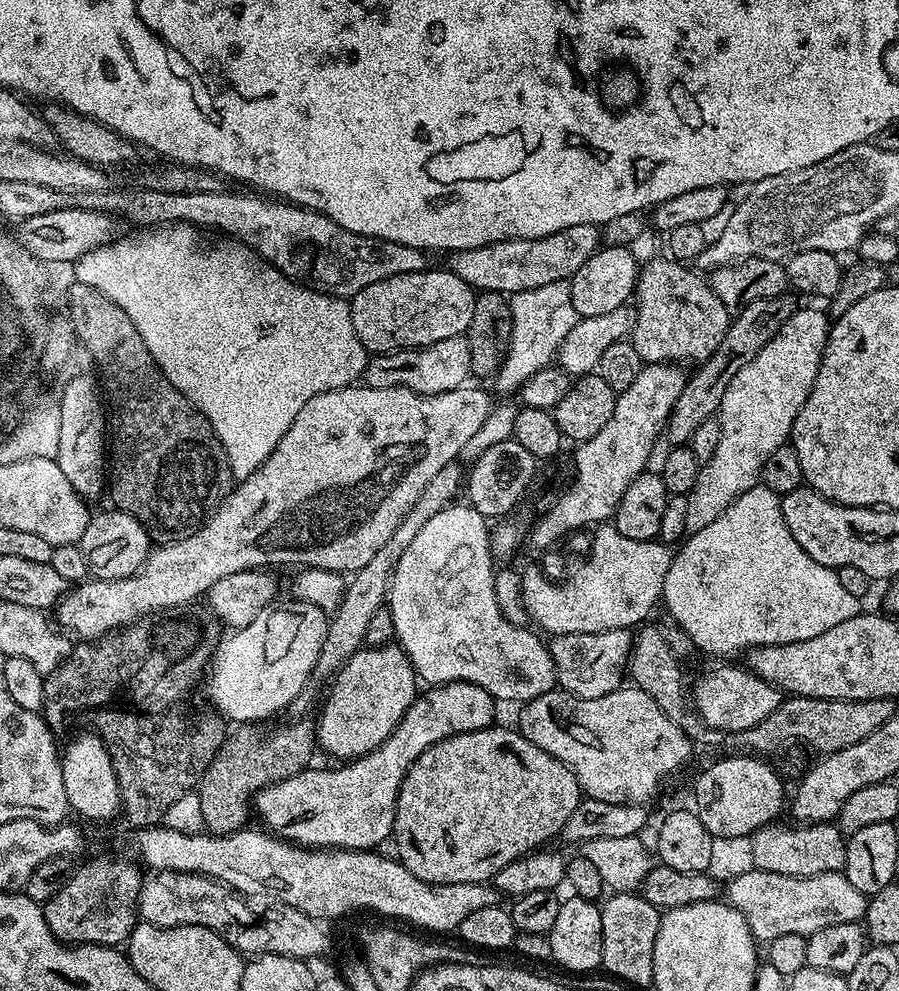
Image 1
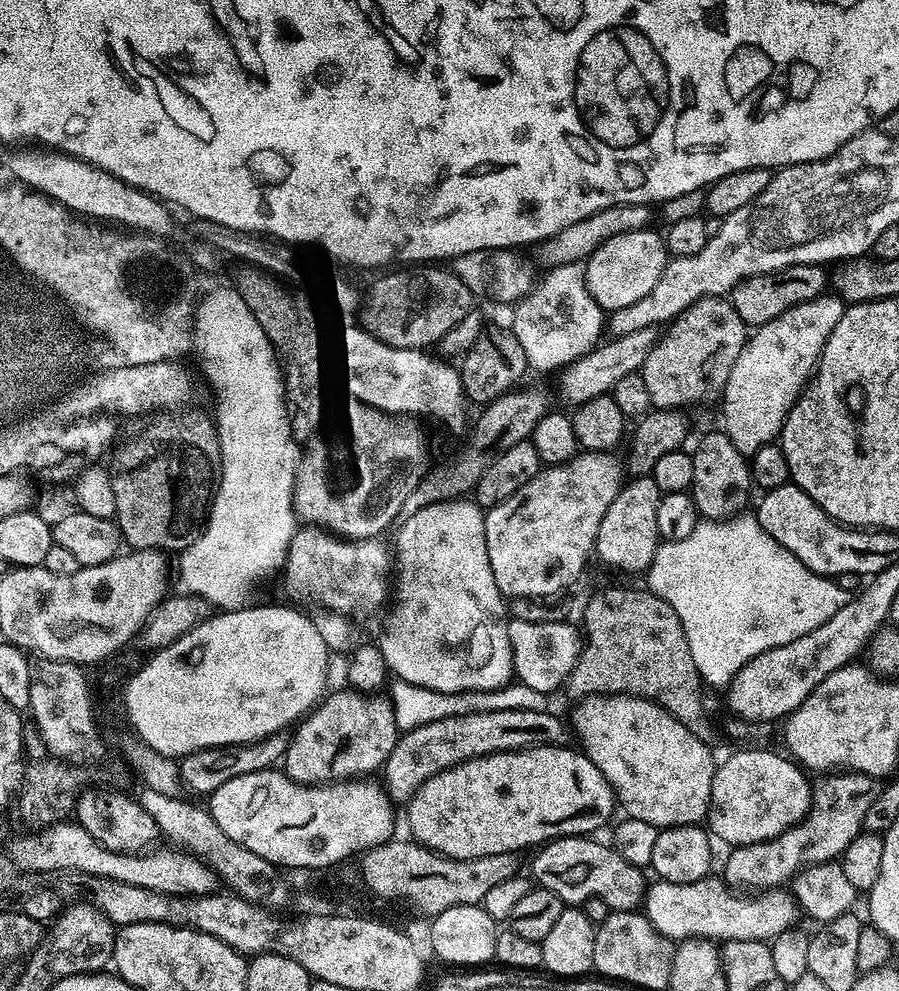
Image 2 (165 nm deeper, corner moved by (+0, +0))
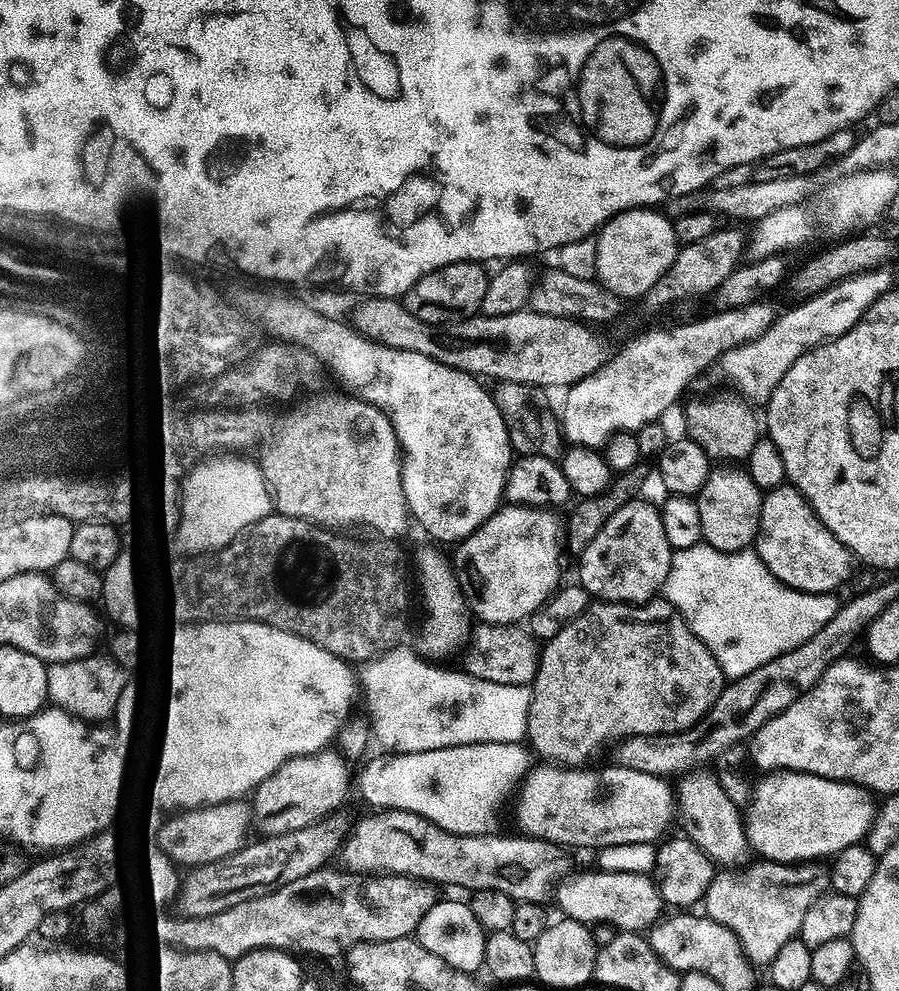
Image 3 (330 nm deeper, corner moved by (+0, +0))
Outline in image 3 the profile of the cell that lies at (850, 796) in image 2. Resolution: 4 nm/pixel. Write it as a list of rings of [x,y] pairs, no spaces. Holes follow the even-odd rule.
[[[763,858],[755,862],[757,864],[745,863],[743,866],[732,866],[727,870],[717,871],[704,895],[706,903],[703,905],[702,912],[714,922],[726,926],[726,930],[730,930],[737,936],[740,945],[744,947],[744,953],[748,955],[753,965],[767,966],[771,964],[774,954],[778,954],[778,950],[786,946],[786,942],[799,937],[802,918],[806,918],[806,910],[810,910],[814,901],[829,891],[830,872],[820,862],[779,864]]]

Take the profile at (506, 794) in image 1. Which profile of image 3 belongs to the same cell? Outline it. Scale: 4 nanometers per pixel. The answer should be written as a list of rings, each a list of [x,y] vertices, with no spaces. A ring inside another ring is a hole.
[[[540,762],[540,765],[529,767],[528,775],[520,781],[520,828],[525,836],[533,836],[535,840],[549,840],[552,844],[572,848],[593,848],[599,850],[606,846],[618,846],[619,844],[633,844],[634,842],[646,842],[647,844],[659,841],[665,835],[668,823],[674,820],[674,790],[669,781],[662,776],[654,774],[642,774],[642,770],[626,770],[609,766],[609,768],[588,768],[589,766],[561,766],[551,762]]]

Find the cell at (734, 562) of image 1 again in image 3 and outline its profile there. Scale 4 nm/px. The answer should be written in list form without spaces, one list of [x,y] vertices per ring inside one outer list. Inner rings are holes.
[[[703,542],[673,551],[662,596],[680,611],[729,681],[766,666],[766,662],[814,638],[841,606],[833,593],[803,592],[786,586],[766,570],[755,550],[723,552]]]

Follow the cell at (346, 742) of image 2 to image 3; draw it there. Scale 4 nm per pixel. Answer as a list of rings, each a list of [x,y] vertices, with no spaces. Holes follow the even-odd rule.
[[[332,751],[293,756],[254,789],[258,808],[264,815],[265,833],[280,836],[283,832],[302,830],[302,826],[316,824],[341,807],[340,803],[348,796],[348,787],[351,784],[353,787],[354,772],[348,769],[349,761],[339,751]]]

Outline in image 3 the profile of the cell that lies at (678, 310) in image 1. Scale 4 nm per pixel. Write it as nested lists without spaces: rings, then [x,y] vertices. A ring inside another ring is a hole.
[[[735,391],[716,392],[713,396],[700,396],[684,408],[687,439],[694,441],[712,462],[744,462],[754,442],[762,439],[762,420],[755,416],[753,405]]]

